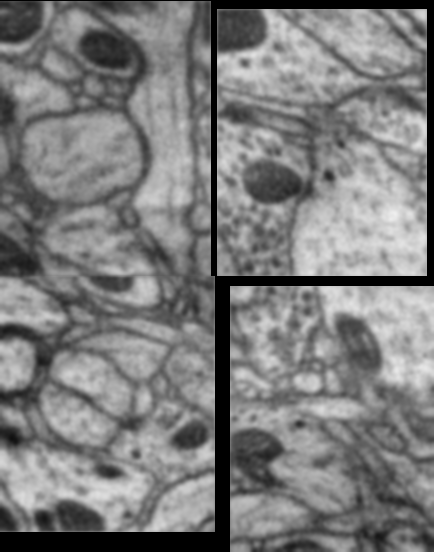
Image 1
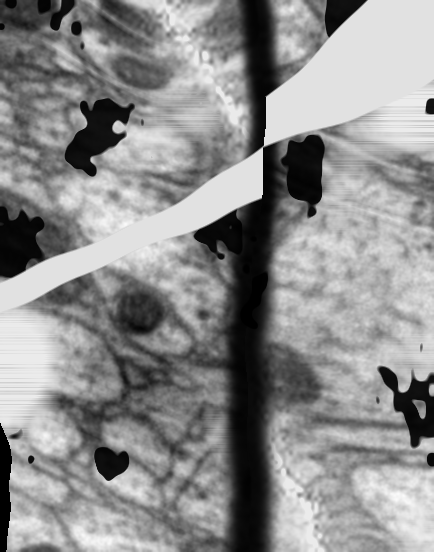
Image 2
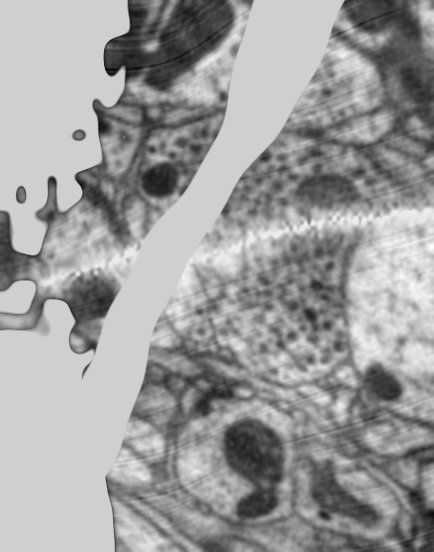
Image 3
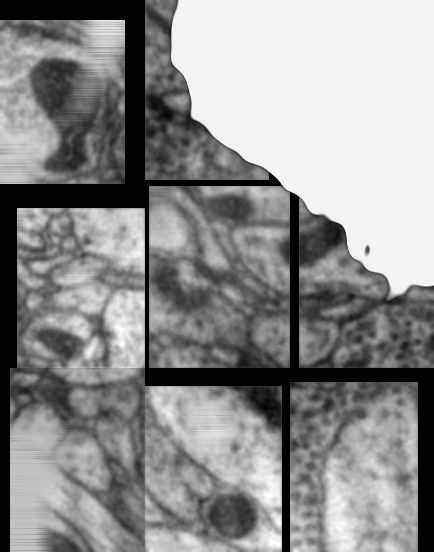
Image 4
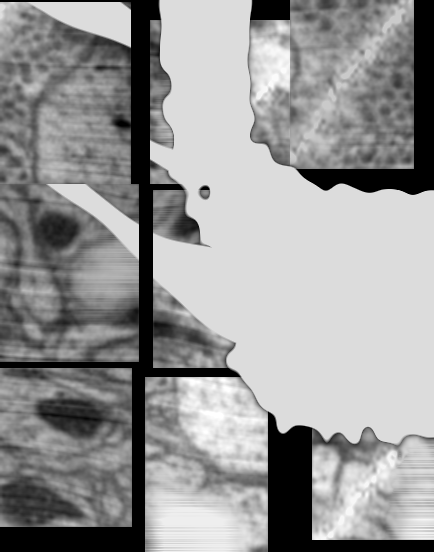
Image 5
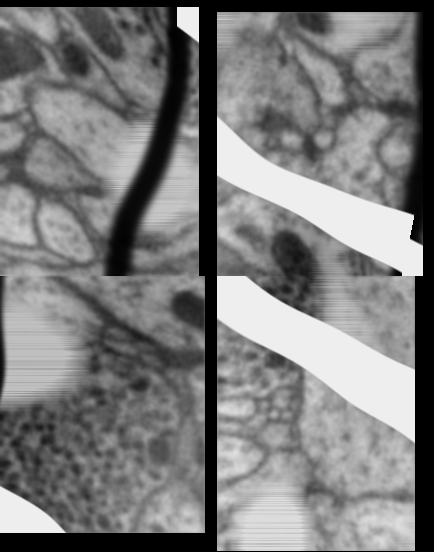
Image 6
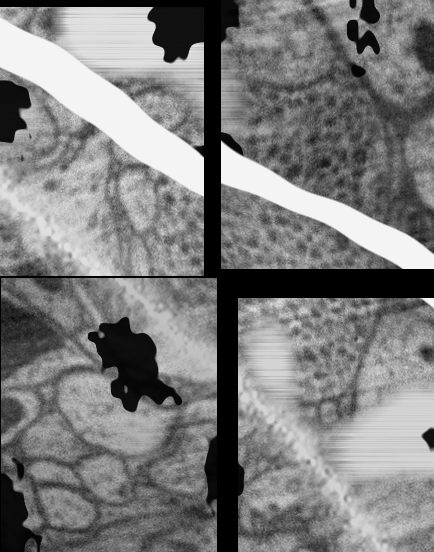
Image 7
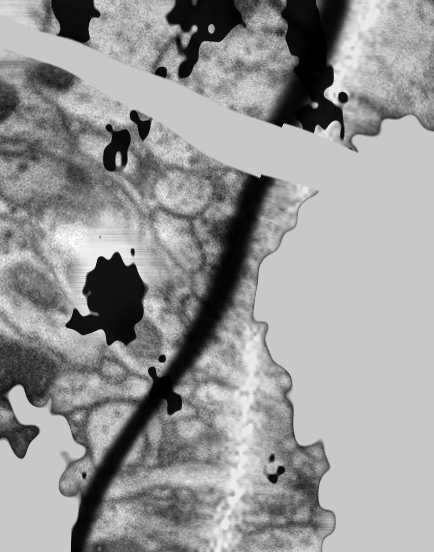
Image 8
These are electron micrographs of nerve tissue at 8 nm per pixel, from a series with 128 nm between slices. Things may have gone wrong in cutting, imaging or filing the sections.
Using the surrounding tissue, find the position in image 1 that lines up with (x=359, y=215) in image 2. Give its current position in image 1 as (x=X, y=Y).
(x=366, y=223)

